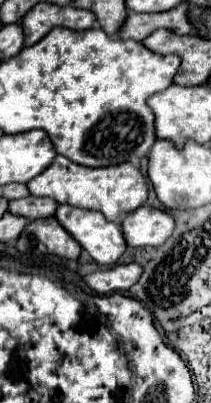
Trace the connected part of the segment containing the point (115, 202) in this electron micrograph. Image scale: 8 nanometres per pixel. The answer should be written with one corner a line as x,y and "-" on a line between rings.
56,156
54,162
36,178
28,182
32,196
50,196
58,204
72,204
78,208
98,210
108,220
122,220
128,212
140,208
148,198
148,182
134,164
120,164
112,168
84,168
72,164
64,156

